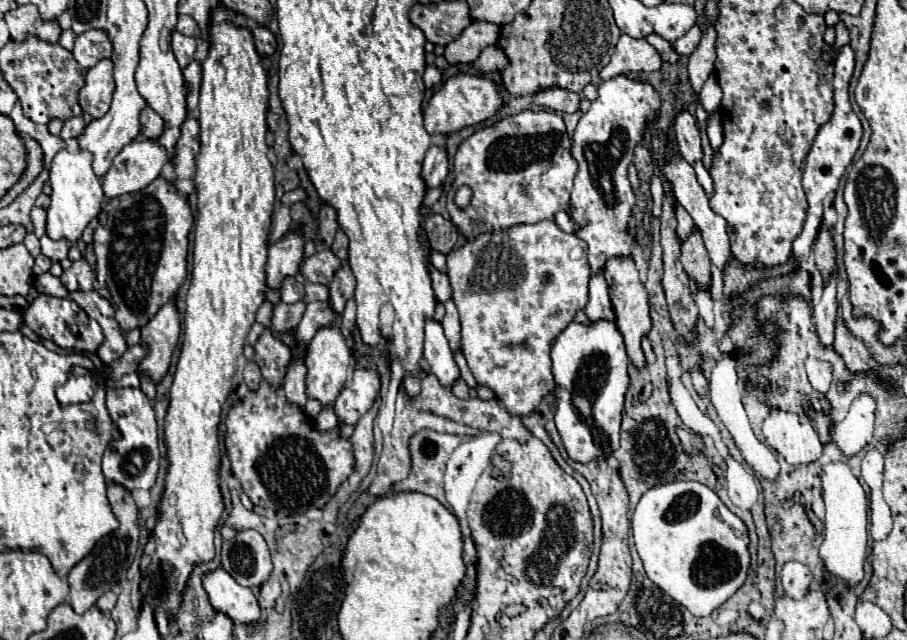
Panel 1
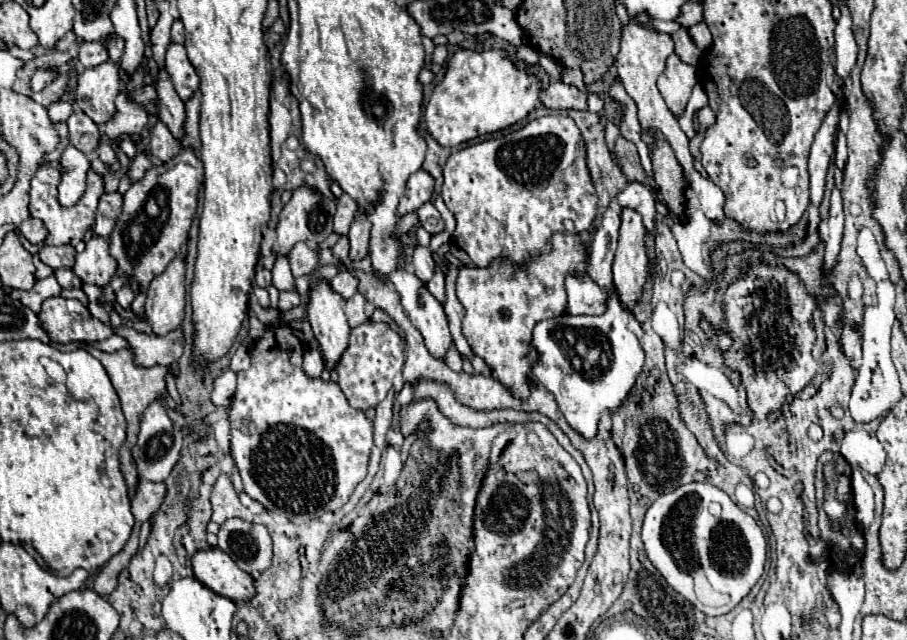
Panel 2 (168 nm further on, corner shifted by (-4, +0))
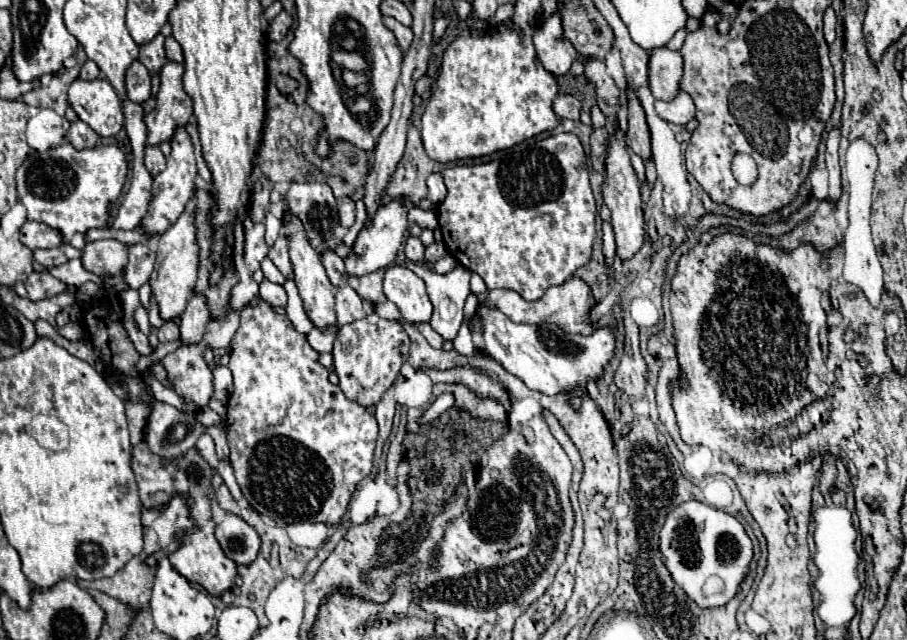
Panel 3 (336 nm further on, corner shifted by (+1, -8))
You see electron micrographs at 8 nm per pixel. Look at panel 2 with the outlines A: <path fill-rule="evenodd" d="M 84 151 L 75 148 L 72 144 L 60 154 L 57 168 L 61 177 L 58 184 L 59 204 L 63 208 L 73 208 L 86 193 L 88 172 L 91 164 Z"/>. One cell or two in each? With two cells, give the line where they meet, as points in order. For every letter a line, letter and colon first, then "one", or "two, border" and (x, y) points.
A: one

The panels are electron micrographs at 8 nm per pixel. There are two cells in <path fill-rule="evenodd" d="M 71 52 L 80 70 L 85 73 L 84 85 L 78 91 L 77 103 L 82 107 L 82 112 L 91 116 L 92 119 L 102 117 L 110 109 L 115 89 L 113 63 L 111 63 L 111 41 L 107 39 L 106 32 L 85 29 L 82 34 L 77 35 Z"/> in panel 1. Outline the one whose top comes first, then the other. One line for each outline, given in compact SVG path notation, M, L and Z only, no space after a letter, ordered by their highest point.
M85 29L77 35L71 52L80 70L85 72L100 60L111 59L111 41L107 39L106 32Z
M111 59L100 60L98 64L85 71L84 85L78 91L78 101L82 112L92 119L104 116L111 106L115 80Z

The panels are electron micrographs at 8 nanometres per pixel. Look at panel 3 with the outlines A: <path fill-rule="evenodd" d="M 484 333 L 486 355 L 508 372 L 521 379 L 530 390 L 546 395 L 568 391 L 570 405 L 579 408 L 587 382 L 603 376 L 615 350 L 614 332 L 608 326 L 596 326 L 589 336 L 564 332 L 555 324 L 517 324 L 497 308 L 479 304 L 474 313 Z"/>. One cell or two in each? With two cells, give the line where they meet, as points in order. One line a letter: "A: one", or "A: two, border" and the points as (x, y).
A: one

